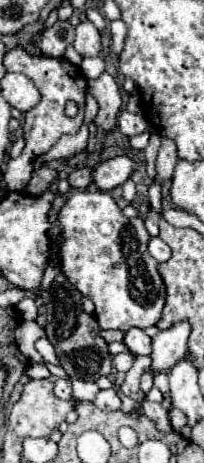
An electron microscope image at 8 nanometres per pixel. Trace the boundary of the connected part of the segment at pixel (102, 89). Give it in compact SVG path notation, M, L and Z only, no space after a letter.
M104 72L96 80L88 80L88 92L98 100L98 116L96 116L96 126L100 126L104 132L112 132L116 128L116 118L120 112L120 88L114 82L114 78Z

